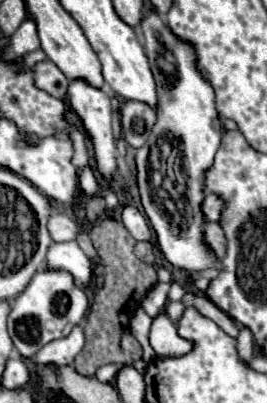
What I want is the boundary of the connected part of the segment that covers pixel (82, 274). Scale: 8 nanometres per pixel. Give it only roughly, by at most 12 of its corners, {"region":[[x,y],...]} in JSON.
{"region":[[75,240],[53,242],[47,270],[69,272],[75,286],[89,288],[93,262]]}

